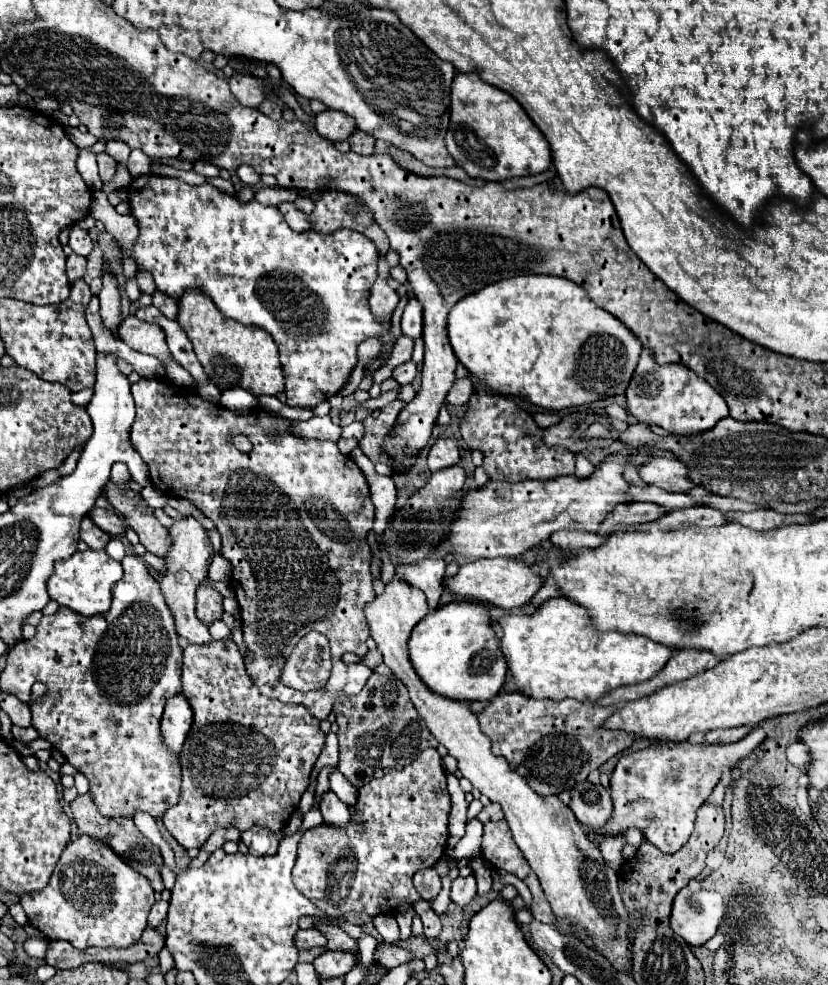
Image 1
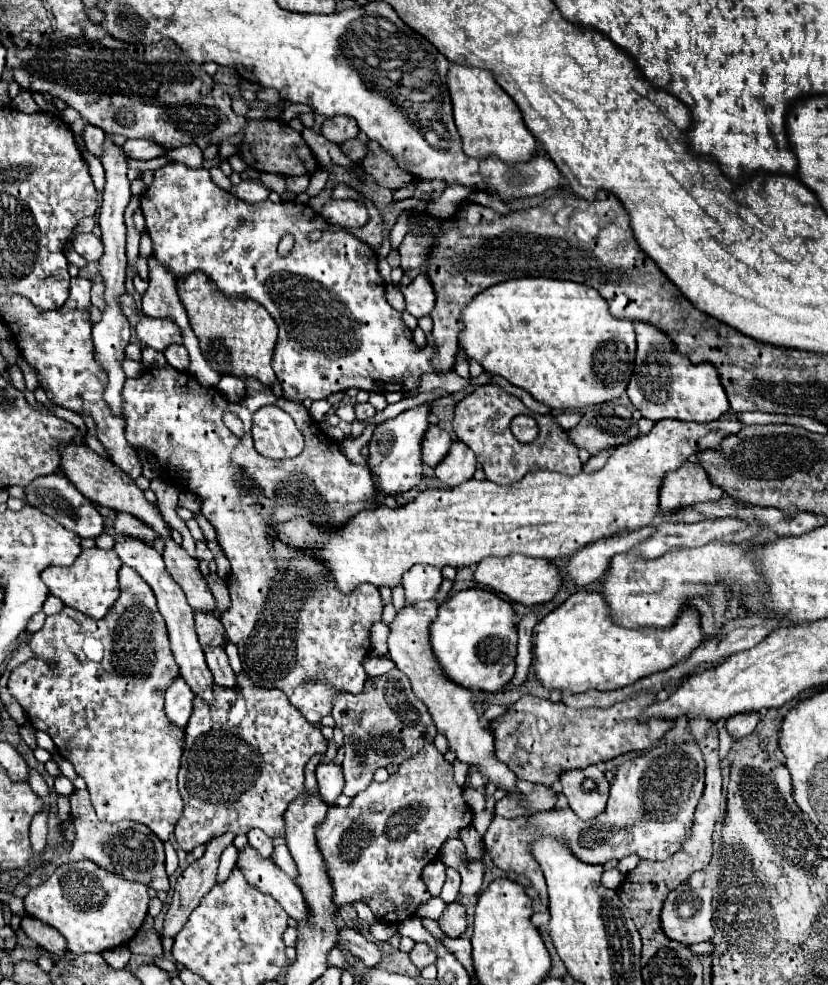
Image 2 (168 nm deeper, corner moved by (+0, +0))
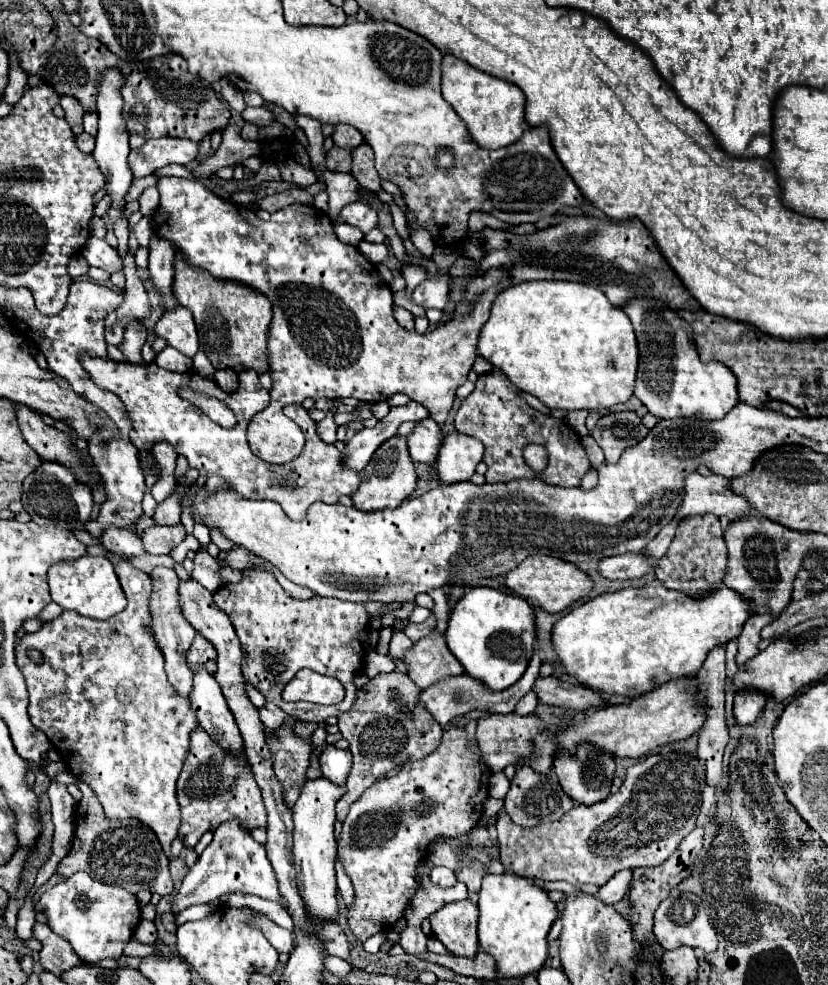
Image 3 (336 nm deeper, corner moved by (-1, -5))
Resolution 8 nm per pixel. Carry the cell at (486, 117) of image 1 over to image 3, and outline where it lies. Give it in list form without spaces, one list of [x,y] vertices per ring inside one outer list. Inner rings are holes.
[[[443,56],[441,92],[443,92],[443,98],[459,114],[459,118],[463,118],[471,138],[477,142],[479,148],[489,148],[489,150],[505,148],[505,146],[515,144],[523,136],[525,96],[511,82],[483,74],[481,70],[467,66],[463,60],[455,56]]]

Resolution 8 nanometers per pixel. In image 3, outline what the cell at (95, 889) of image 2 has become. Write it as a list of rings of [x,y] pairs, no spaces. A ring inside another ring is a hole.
[[[75,872],[63,882],[47,888],[41,894],[39,904],[43,906],[49,928],[55,934],[67,938],[75,954],[89,964],[95,964],[103,958],[119,958],[141,920],[141,910],[135,894],[91,880],[91,876],[85,872]]]

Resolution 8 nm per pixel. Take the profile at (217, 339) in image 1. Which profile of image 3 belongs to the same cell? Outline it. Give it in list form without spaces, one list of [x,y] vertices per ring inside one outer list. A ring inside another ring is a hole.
[[[179,254],[175,260],[173,294],[177,302],[193,314],[199,346],[217,370],[255,370],[257,374],[269,370],[267,334],[271,324],[271,302],[267,300],[267,296],[241,284],[217,280],[207,270],[191,268]]]

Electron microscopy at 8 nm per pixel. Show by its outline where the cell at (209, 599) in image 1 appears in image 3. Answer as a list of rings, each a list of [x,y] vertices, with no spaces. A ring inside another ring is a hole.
[[[195,636],[191,648],[189,648],[189,656],[187,656],[189,668],[193,670],[195,666],[203,666],[205,670],[209,670],[211,674],[217,668],[217,656],[215,656],[215,648],[211,642],[207,642],[207,638],[203,636]]]

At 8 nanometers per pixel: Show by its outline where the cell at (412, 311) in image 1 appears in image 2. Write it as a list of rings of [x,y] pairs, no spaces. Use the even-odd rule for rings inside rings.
[[[422,271],[410,285],[398,285],[398,283],[390,283],[392,287],[396,287],[404,299],[406,299],[406,311],[412,313],[414,317],[422,317],[428,315],[434,309],[436,303],[436,295],[434,295],[434,287],[430,283],[430,277],[426,271]]]

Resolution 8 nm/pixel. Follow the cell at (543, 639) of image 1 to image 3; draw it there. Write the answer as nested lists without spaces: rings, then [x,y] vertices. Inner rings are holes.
[[[641,586],[641,588],[625,588],[613,594],[601,594],[587,600],[581,606],[571,608],[551,632],[551,644],[559,662],[565,670],[565,676],[575,678],[579,684],[597,688],[605,694],[621,694],[621,696],[639,696],[643,692],[651,692],[653,688],[677,680],[695,676],[711,648],[721,642],[727,642],[741,634],[741,628],[749,616],[749,612],[767,612],[767,608],[757,608],[747,604],[737,592],[721,586],[719,590],[691,598],[683,592],[667,590],[665,586]]]

